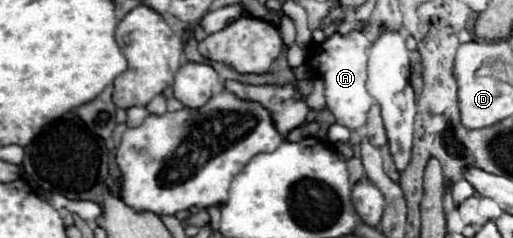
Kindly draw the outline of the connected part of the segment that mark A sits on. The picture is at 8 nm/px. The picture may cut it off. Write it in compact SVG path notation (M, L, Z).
M350 31L348 35L334 33L308 55L308 65L314 71L314 77L320 77L324 81L328 111L336 117L336 123L348 127L350 131L360 129L366 123L366 113L372 105L372 97L366 91L366 61L370 45L372 41L362 31Z

